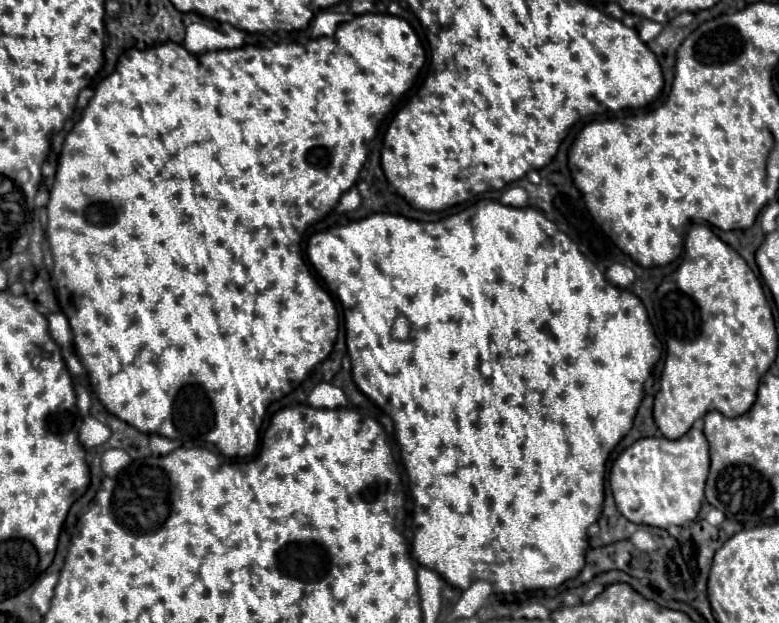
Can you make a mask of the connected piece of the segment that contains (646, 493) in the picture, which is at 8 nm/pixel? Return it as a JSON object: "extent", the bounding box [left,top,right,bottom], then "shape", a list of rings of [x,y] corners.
{"extent":[610,428,710,528],"shape":[[[700,428],[688,430],[678,440],[642,438],[626,448],[610,470],[610,490],[624,518],[634,524],[656,528],[684,526],[696,520],[704,504],[704,484],[708,480],[710,448]]]}

